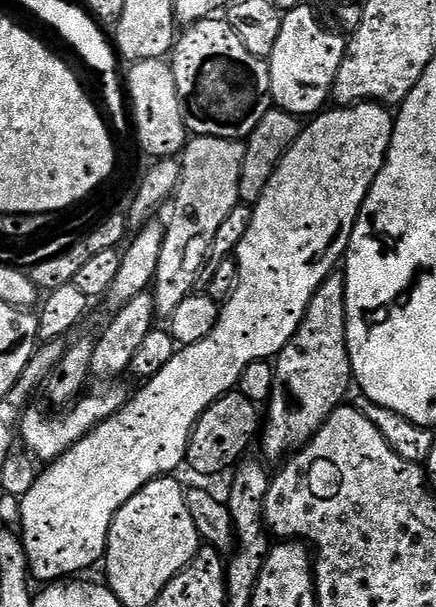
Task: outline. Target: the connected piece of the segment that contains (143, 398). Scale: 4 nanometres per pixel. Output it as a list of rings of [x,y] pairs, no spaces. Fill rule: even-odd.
[[[357,102],[355,106],[325,109],[309,121],[312,122],[309,126],[307,123],[301,129],[298,140],[286,152],[286,156],[282,160],[282,164],[278,164],[274,176],[270,176],[270,184],[266,184],[266,192],[262,192],[262,196],[252,206],[250,228],[246,228],[246,236],[242,236],[234,255],[238,264],[238,272],[240,273],[240,283],[234,288],[234,296],[230,296],[230,300],[221,305],[218,324],[214,324],[214,332],[210,332],[210,336],[206,336],[206,340],[202,340],[198,344],[179,347],[176,355],[166,363],[166,368],[162,368],[162,372],[158,372],[158,376],[147,379],[141,385],[144,387],[137,394],[135,391],[117,414],[110,416],[102,424],[98,424],[85,438],[78,440],[78,444],[71,446],[62,457],[47,463],[43,467],[44,471],[33,480],[32,487],[25,494],[22,494],[20,498],[18,533],[24,539],[29,575],[35,581],[37,578],[40,584],[55,584],[61,580],[68,580],[73,576],[79,575],[76,574],[79,570],[90,569],[95,562],[97,565],[103,559],[105,550],[108,549],[110,524],[114,520],[118,508],[122,508],[122,504],[126,504],[126,500],[130,500],[130,496],[137,494],[142,487],[150,484],[156,478],[175,475],[177,473],[175,470],[179,466],[183,467],[185,465],[188,457],[188,441],[192,435],[192,429],[202,416],[202,412],[206,412],[206,408],[210,408],[210,404],[217,402],[223,394],[233,393],[239,387],[242,372],[246,372],[246,368],[250,364],[275,359],[276,355],[280,353],[280,349],[290,340],[290,336],[294,336],[298,324],[302,324],[304,313],[314,296],[314,292],[318,292],[321,284],[341,265],[342,259],[348,253],[350,236],[354,232],[354,224],[358,220],[362,204],[366,200],[366,196],[370,192],[370,188],[374,184],[374,180],[388,155],[388,145],[392,139],[393,121],[394,114],[389,107],[379,102]]]

